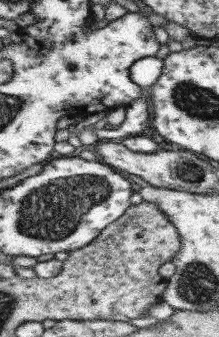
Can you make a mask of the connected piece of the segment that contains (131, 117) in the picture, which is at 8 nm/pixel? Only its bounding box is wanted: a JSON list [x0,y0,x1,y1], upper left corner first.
[91,87,152,140]

